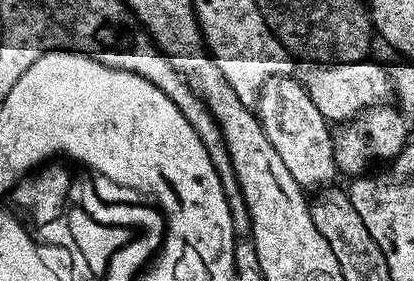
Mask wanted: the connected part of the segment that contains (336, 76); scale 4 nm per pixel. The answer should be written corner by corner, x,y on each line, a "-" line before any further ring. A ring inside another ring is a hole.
363,60
360,62
323,62
299,61
296,66
296,79
307,90
320,113
330,124
349,122
358,114
381,106
391,97
392,83
387,69
378,62

